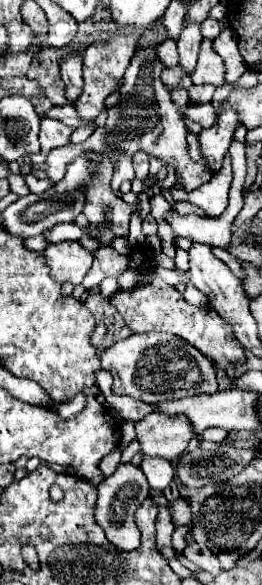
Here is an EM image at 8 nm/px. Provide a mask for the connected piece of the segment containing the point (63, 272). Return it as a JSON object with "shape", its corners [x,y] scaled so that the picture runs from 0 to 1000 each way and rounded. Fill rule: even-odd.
{"shape":[[[309,414],[187,417],[164,434],[202,475],[218,475],[225,485],[309,485],[355,448],[355,431],[340,431]]]}

